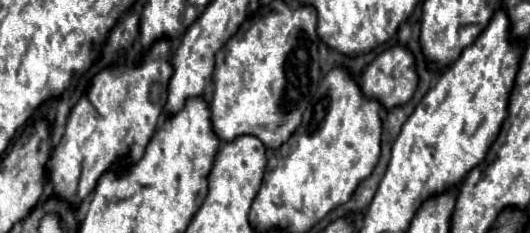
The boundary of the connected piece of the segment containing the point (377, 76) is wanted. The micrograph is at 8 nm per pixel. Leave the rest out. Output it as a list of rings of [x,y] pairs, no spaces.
[[[390,47],[380,53],[360,75],[360,89],[376,97],[384,109],[406,105],[414,95],[418,75],[414,57],[406,47]]]

